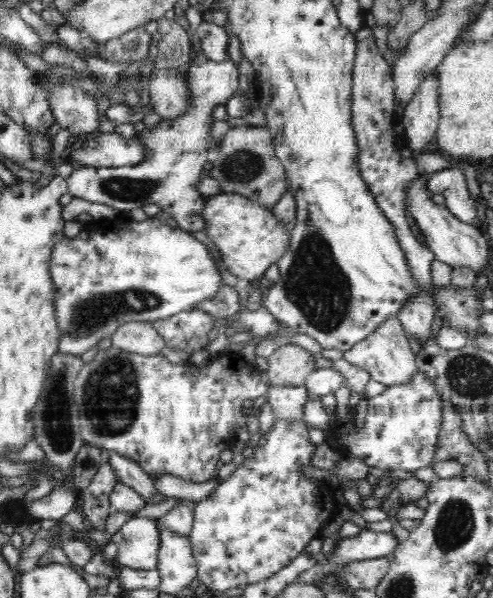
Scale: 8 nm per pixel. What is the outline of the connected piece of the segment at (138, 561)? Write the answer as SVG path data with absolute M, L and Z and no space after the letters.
M132 517L122 526L121 532L123 540L118 546L114 563L120 568L156 569L161 544L156 520Z

